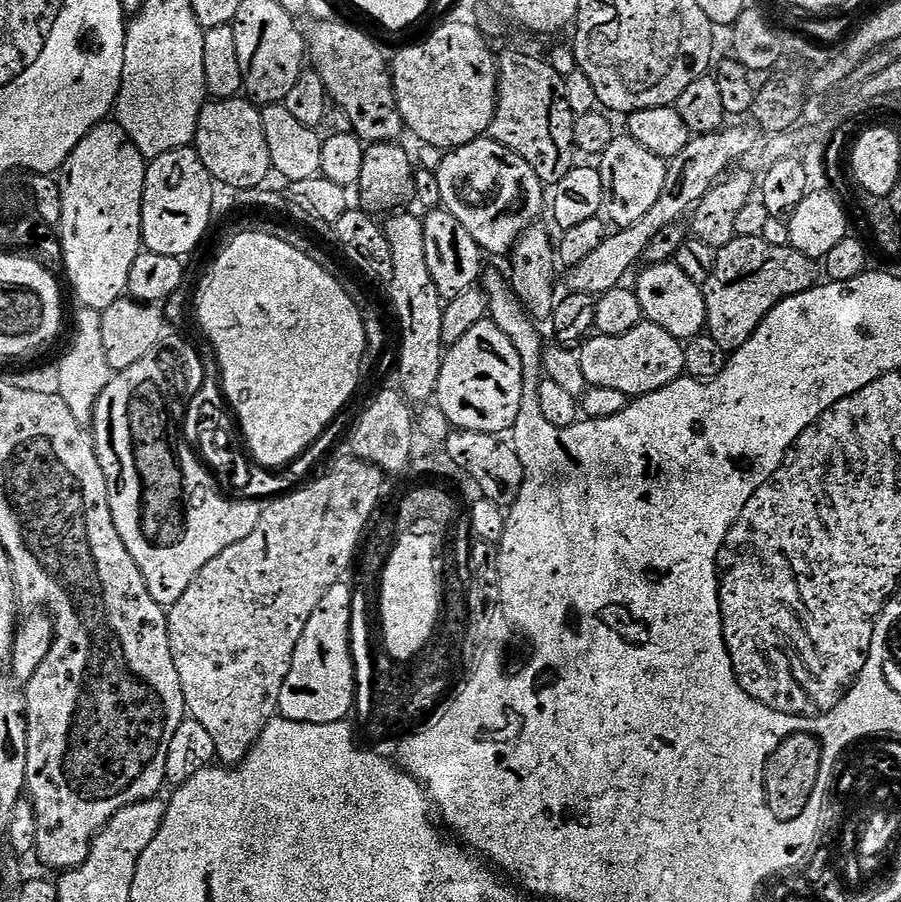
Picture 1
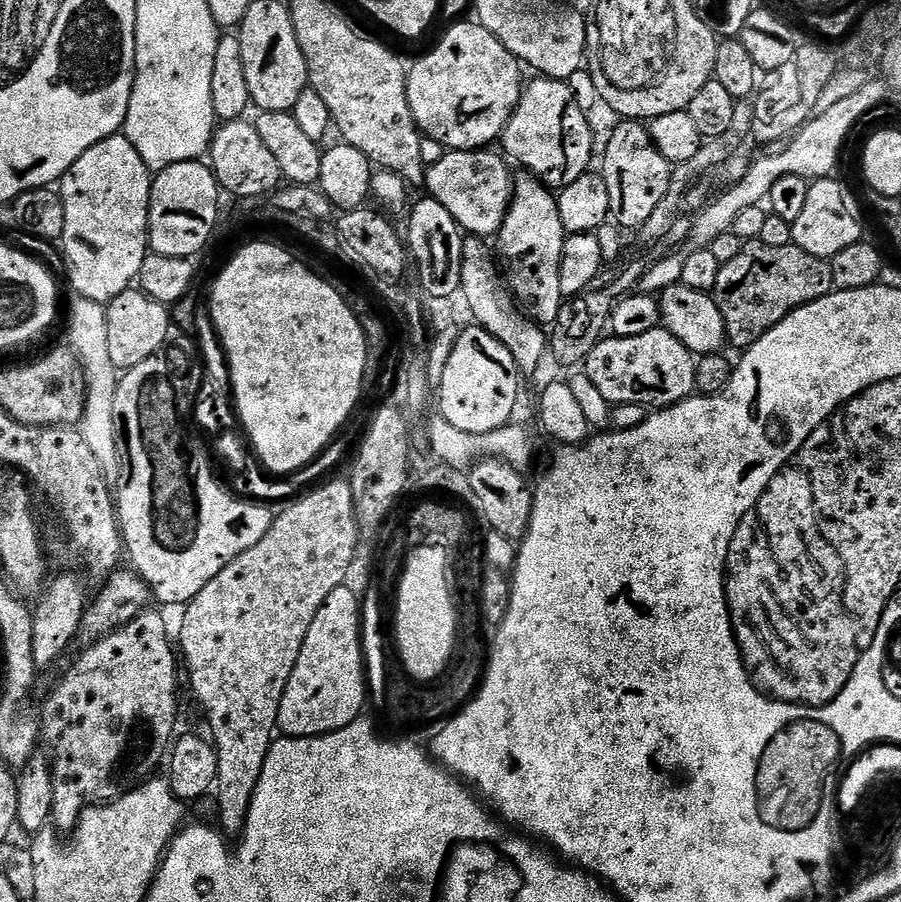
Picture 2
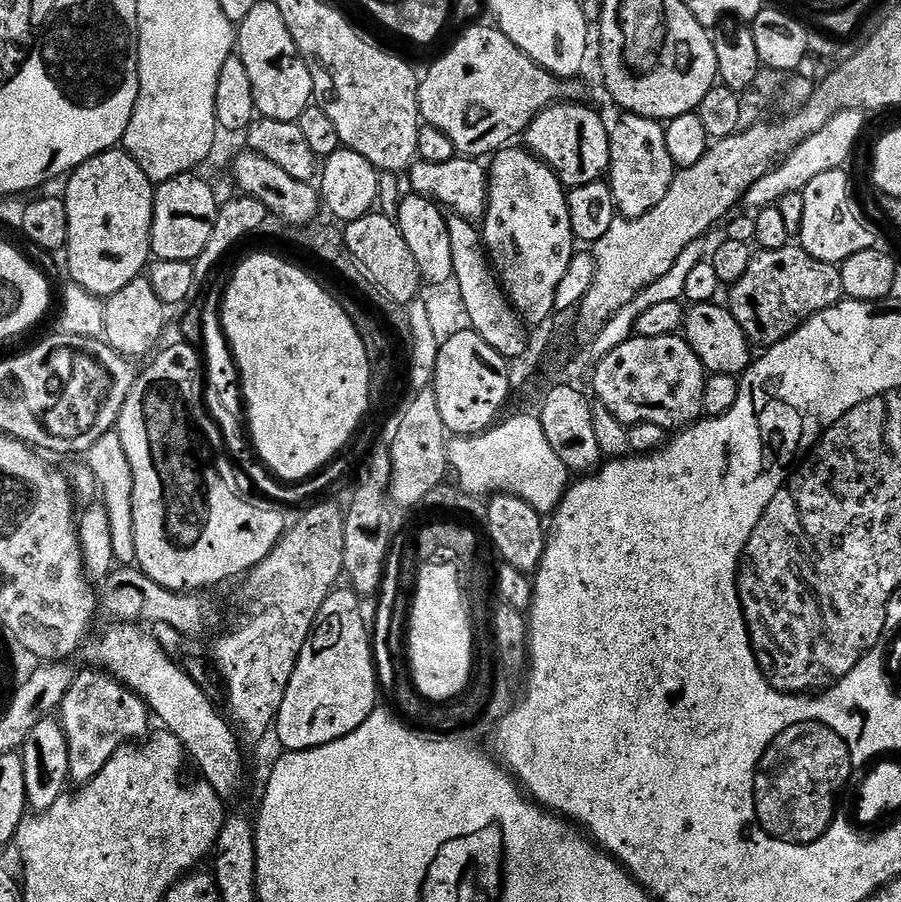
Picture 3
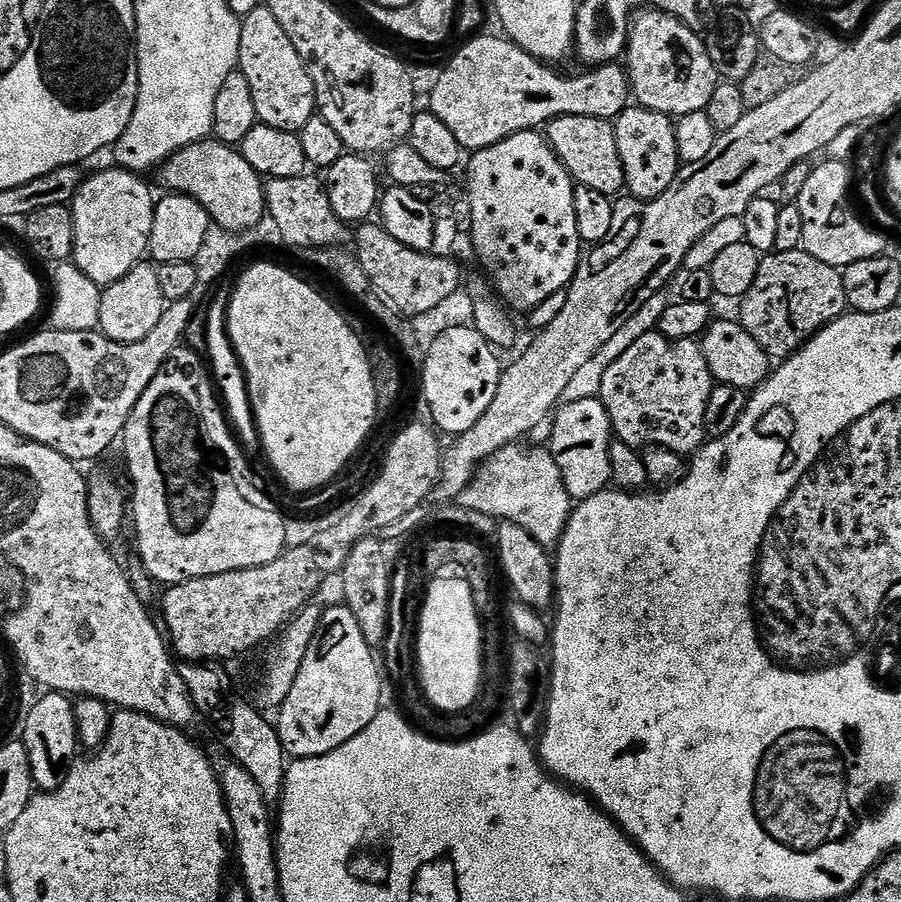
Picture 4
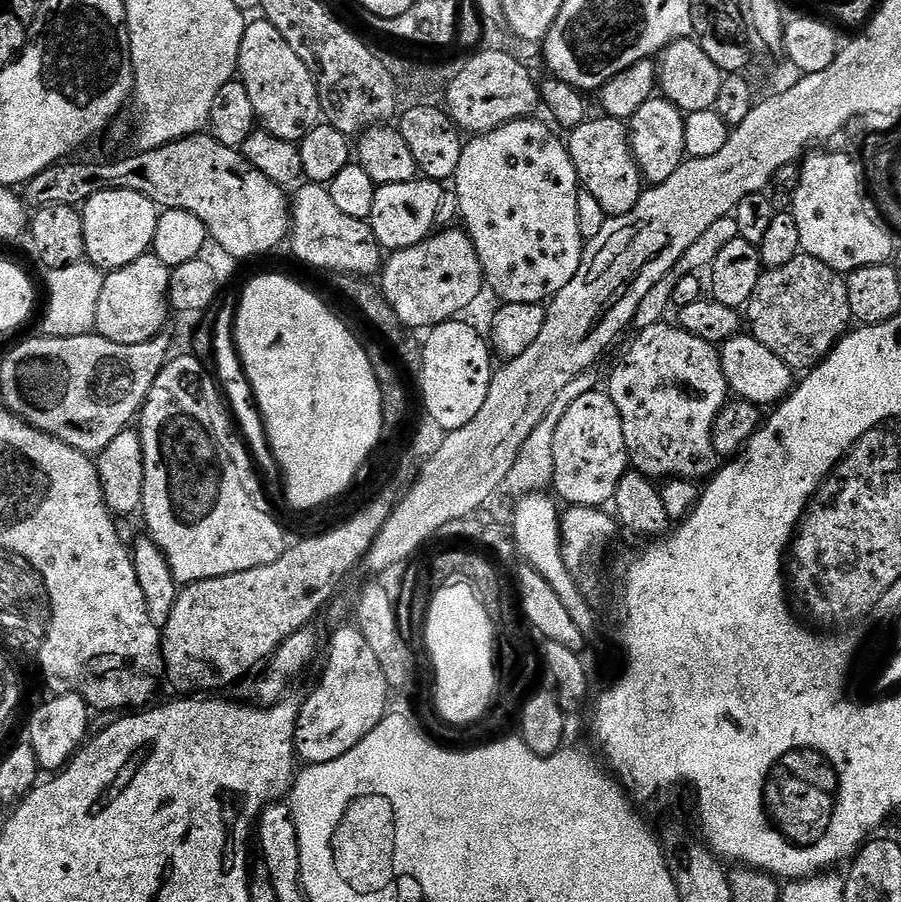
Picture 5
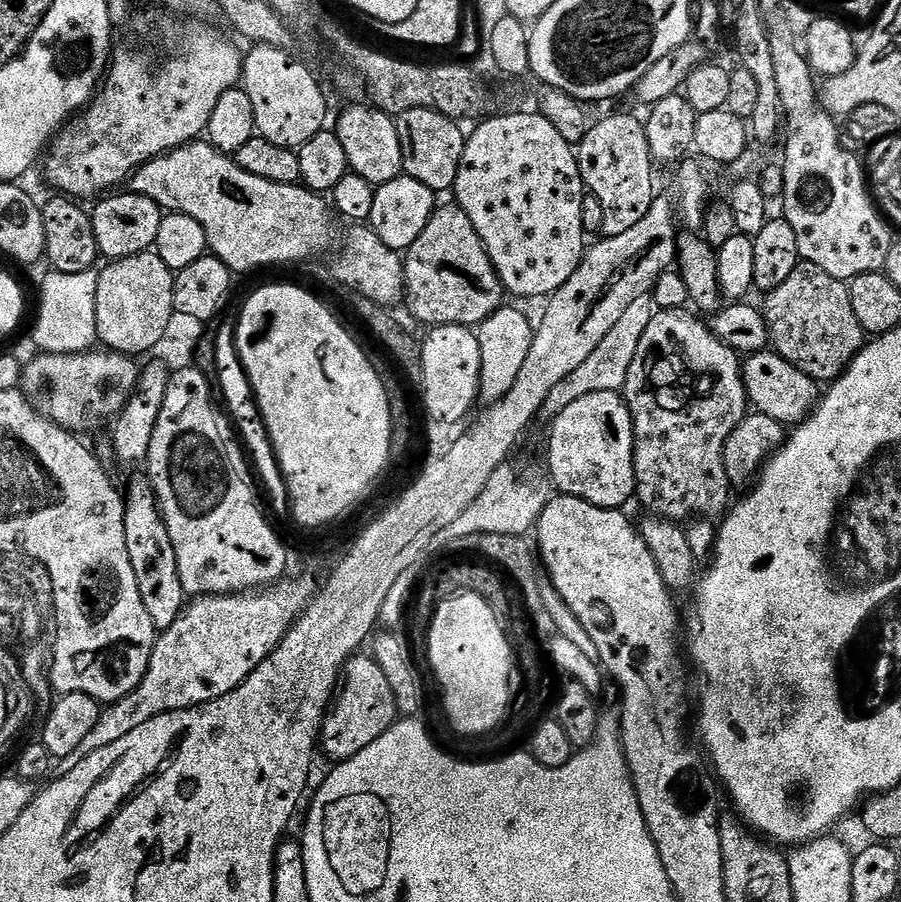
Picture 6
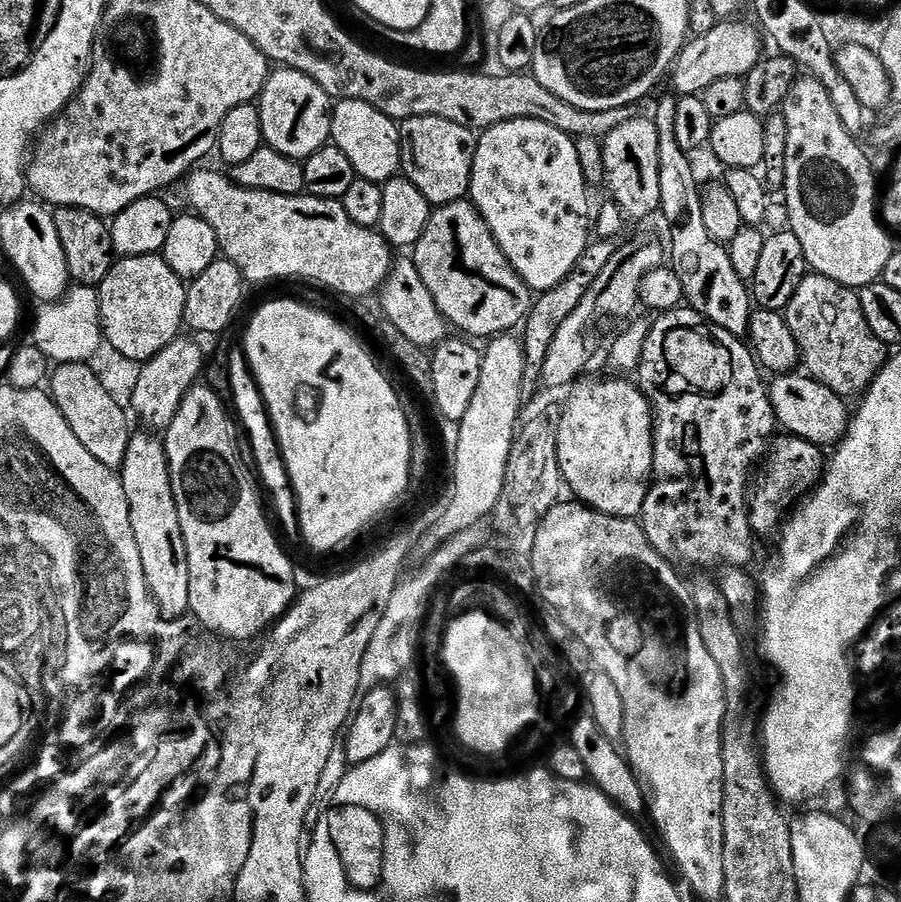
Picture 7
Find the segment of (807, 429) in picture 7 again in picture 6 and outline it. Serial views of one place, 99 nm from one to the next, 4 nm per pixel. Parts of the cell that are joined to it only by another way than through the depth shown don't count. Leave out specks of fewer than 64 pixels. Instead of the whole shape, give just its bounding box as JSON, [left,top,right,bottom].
[742,350,822,426]

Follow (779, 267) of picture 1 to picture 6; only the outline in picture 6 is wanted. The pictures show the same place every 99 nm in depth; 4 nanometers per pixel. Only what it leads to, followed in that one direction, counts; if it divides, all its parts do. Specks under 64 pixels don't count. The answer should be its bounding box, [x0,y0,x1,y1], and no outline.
[762,262,866,380]

